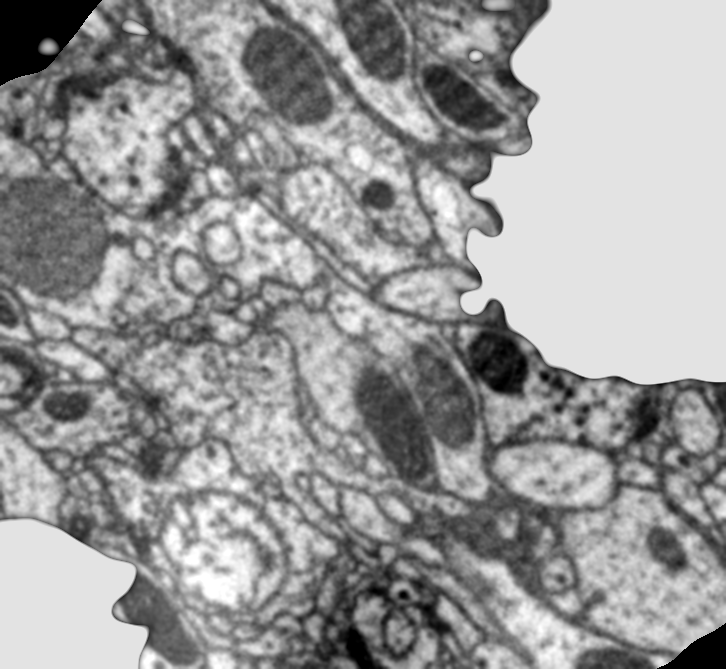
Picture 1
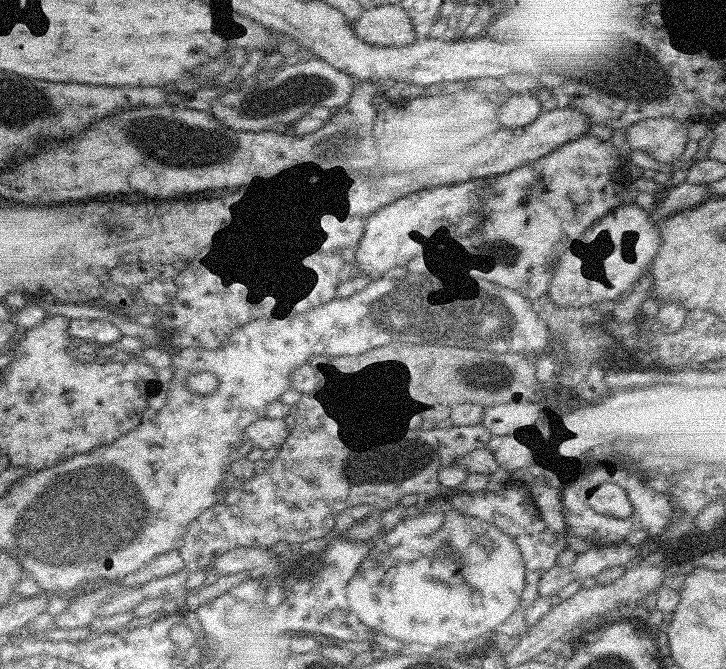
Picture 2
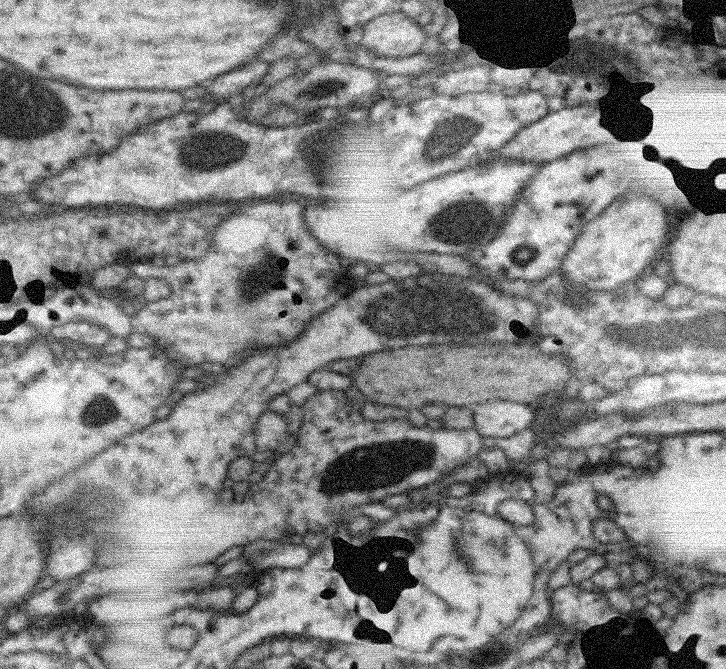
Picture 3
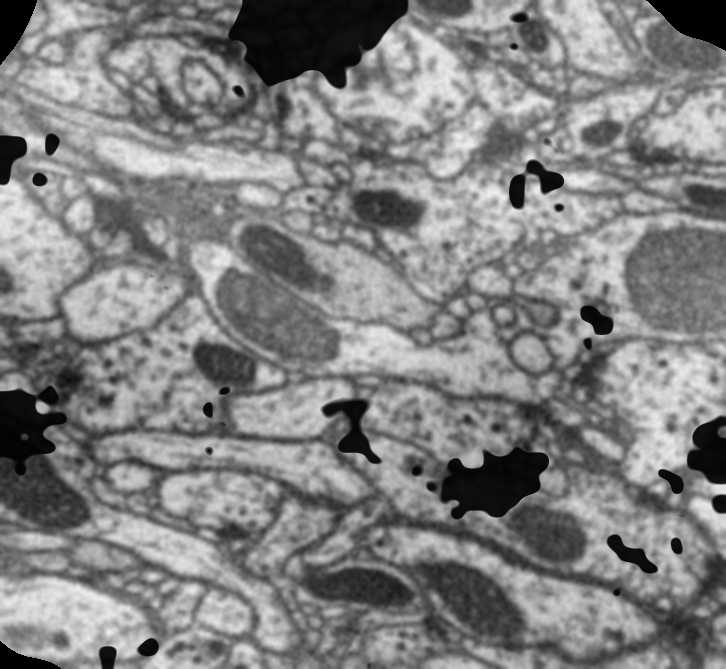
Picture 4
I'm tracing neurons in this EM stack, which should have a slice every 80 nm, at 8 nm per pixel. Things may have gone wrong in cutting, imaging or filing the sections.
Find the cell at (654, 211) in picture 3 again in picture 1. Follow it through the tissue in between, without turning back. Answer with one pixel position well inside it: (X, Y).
(559, 476)

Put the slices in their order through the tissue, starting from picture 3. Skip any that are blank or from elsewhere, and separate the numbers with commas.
3, 2, 4, 1

